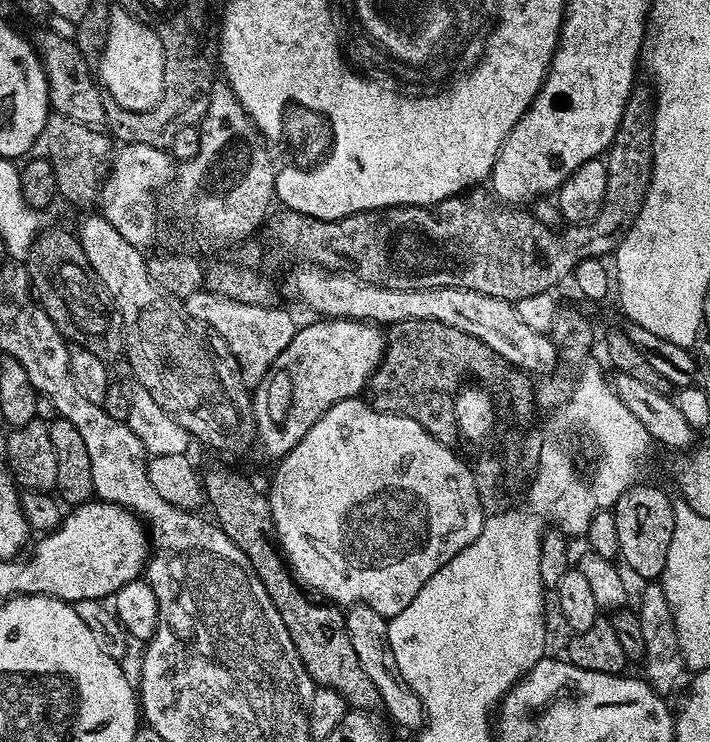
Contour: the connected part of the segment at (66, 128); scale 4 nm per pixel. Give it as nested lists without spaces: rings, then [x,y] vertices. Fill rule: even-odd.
[[[49,115],[42,140],[48,143],[46,155],[58,178],[61,201],[69,200],[72,204],[97,203],[100,186],[104,183],[106,169],[110,164],[110,152],[108,156],[108,144],[103,135],[105,133],[100,128],[79,124],[65,116]]]

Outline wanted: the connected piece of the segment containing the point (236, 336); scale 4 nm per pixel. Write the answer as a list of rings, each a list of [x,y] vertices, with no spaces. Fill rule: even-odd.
[[[207,290],[190,295],[186,299],[186,307],[190,315],[214,329],[228,343],[230,350],[236,355],[242,378],[249,386],[260,383],[278,354],[282,354],[286,346],[290,346],[298,327],[298,321],[284,308],[266,304],[239,304]]]

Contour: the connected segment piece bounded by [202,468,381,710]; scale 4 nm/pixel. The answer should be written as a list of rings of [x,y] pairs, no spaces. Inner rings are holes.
[[[232,468],[203,469],[202,483],[206,504],[212,507],[211,515],[215,523],[219,524],[226,538],[230,538],[230,542],[234,542],[234,546],[246,554],[254,574],[262,586],[266,586],[266,594],[270,594],[270,602],[274,602],[274,610],[278,610],[298,650],[298,658],[302,658],[313,684],[340,694],[349,709],[379,709],[378,686],[366,678],[366,670],[362,670],[362,662],[358,662],[358,654],[354,654],[354,646],[350,646],[344,612],[328,602],[315,604],[311,600],[313,597],[301,587],[288,567],[278,547],[267,495],[263,491],[259,492],[242,473]]]

